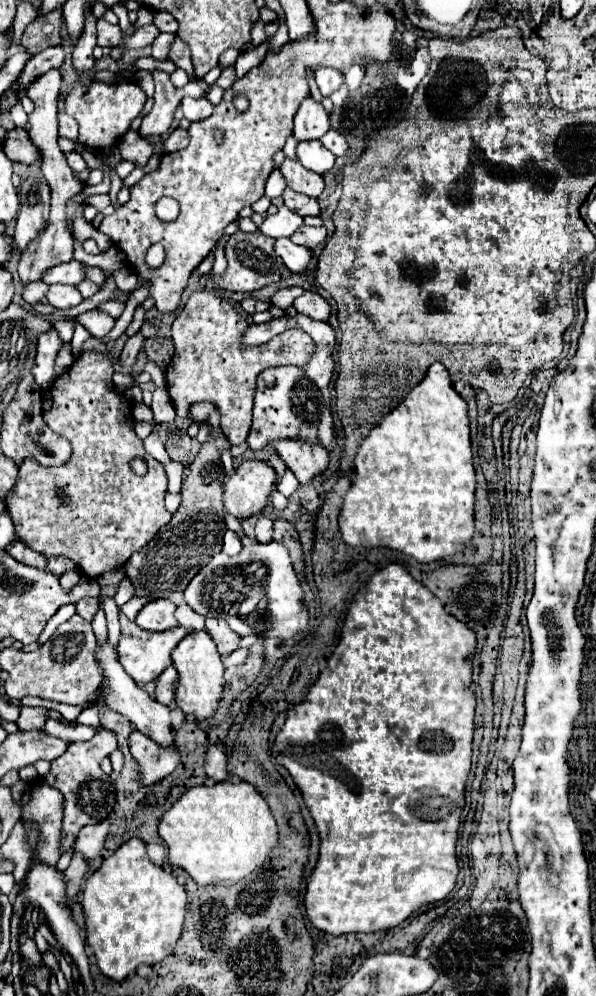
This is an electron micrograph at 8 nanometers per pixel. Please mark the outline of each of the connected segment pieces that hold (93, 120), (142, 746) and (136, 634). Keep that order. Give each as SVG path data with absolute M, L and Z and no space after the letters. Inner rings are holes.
M114 82L114 84L104 84L104 86L88 86L88 84L76 84L64 98L64 108L66 114L72 116L80 124L80 144L94 148L94 150L108 150L116 146L128 130L132 120L142 112L146 102L144 90L134 82Z
M134 730L128 738L128 746L130 746L130 754L138 764L142 786L154 786L156 782L172 774L174 768L180 764L180 752L176 744L162 746L152 738L144 736L142 732Z
M120 614L120 626L122 626L120 628L120 642L118 642L120 664L134 678L136 684L148 684L148 682L156 680L160 676L160 672L164 672L164 668L168 668L172 664L172 658L170 658L172 648L176 648L176 644L188 634L180 626L166 630L166 632L148 632L148 630L142 630L132 620L128 620L124 614Z

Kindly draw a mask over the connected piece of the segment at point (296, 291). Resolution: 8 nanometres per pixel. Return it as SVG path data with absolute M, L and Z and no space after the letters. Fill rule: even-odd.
M292 286L292 288L282 288L282 290L278 290L274 296L272 296L272 304L274 306L278 306L278 308L282 308L282 310L286 310L288 306L292 306L292 302L294 302L294 298L296 296L300 296L300 292L304 292L302 288L298 288L298 286Z

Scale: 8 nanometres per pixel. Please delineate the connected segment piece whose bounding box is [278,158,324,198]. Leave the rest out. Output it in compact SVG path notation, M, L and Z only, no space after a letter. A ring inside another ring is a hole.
M286 158L280 168L282 176L286 178L286 186L292 188L294 192L300 192L300 194L306 194L306 196L312 196L312 198L318 198L324 190L324 180L320 174L316 172L310 172L306 170L298 160L290 160Z

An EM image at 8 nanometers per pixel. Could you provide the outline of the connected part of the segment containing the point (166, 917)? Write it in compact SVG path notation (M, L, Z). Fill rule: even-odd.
M132 838L124 842L114 854L110 854L102 866L86 880L82 892L82 908L86 920L86 942L92 946L96 956L98 970L112 978L124 980L130 972L134 972L140 964L156 964L168 954L172 954L184 924L184 908L186 908L186 890L176 882L176 878L164 872L160 866L152 864L146 846L142 840Z

